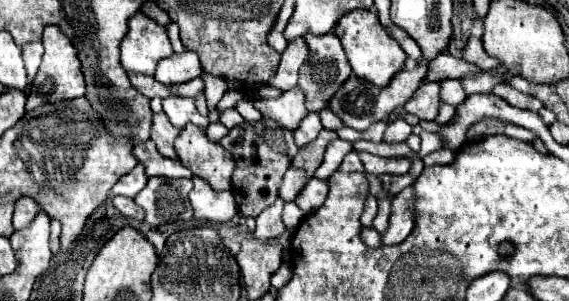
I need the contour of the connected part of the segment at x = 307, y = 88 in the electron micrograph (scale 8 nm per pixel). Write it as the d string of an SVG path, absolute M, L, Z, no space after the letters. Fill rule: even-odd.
M306 33L304 41L306 41L310 53L308 53L306 63L300 67L298 87L306 95L306 107L310 111L320 111L326 107L328 97L332 97L332 93L336 93L340 89L340 85L348 79L352 69L350 69L350 63L346 59L346 53L344 53L344 49L342 49L342 45L334 33L326 33L326 35Z

